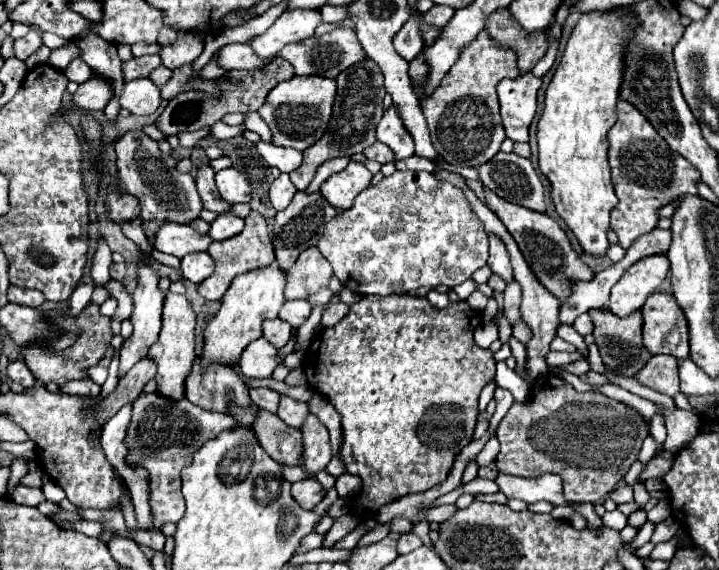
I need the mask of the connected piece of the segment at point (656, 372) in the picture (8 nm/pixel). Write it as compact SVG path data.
M652 356L650 362L642 368L640 376L636 376L636 380L668 396L676 396L680 392L678 374L676 374L676 358L674 356Z

